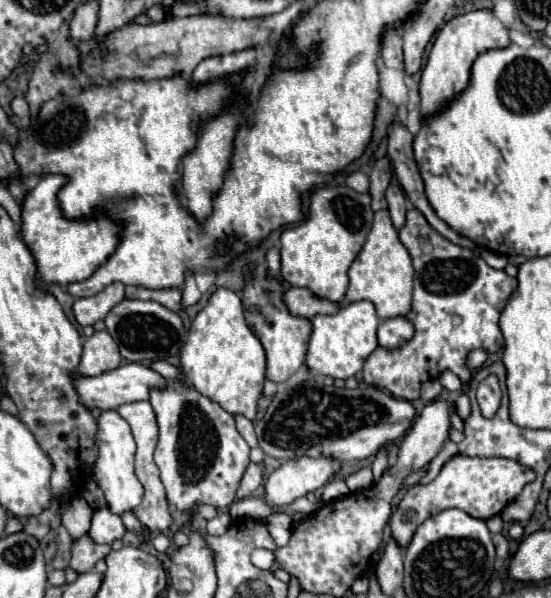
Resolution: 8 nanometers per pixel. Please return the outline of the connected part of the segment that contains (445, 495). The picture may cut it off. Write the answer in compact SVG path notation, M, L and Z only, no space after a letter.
M463 455L453 457L443 465L435 481L431 481L429 485L413 485L407 489L405 497L401 499L389 521L393 537L401 547L407 547L419 523L427 521L433 515L433 511L445 511L451 507L461 509L475 519L489 519L493 515L499 515L509 503L517 499L517 495L531 479L535 479L533 471L525 471L519 463L509 459L481 459Z

